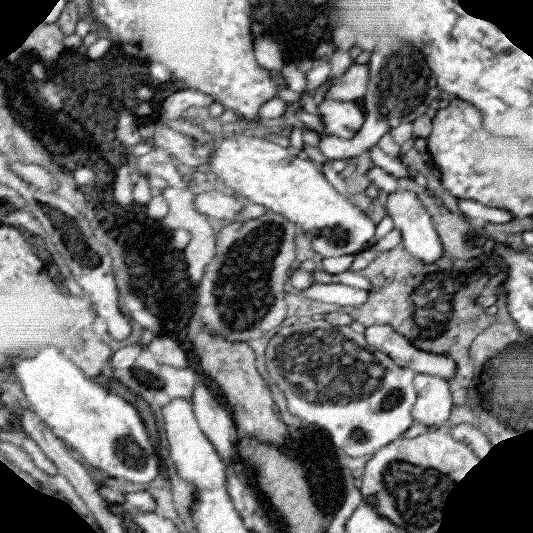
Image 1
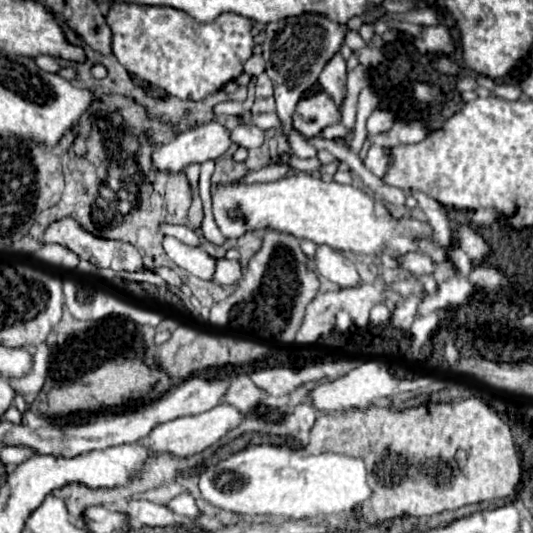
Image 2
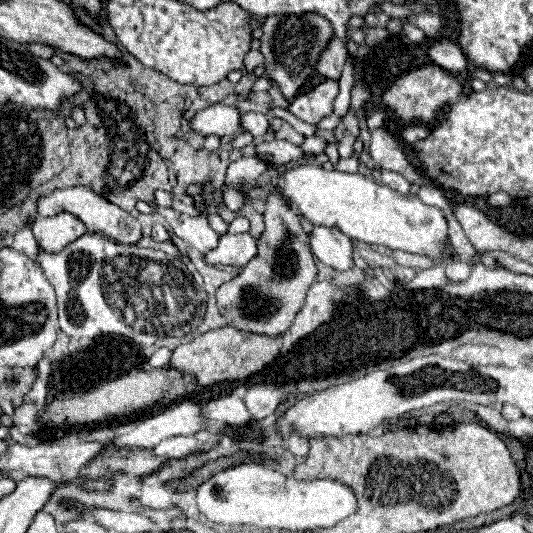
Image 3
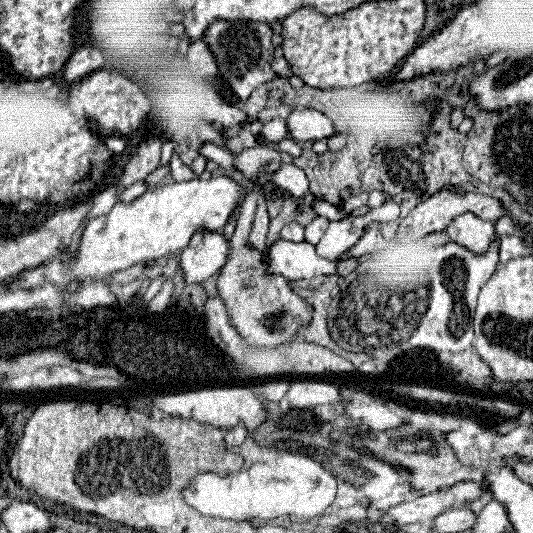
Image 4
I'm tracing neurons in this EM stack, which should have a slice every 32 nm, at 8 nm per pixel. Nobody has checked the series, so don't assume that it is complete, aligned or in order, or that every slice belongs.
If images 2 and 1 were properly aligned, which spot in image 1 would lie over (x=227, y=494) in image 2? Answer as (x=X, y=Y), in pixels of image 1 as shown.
(x=124, y=465)

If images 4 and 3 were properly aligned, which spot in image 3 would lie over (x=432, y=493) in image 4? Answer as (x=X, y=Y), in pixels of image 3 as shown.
(x=101, y=504)

